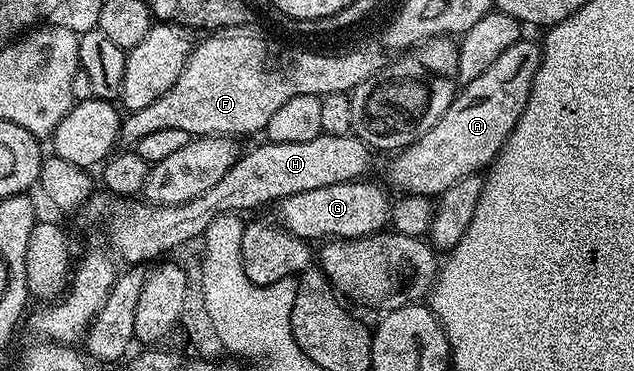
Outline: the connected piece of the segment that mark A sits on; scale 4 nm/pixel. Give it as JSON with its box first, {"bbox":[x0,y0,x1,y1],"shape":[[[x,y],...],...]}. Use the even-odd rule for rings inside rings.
{"bbox":[391,38,543,196],"shape":[[[520,38],[497,62],[489,66],[473,82],[460,87],[455,100],[445,114],[424,136],[402,149],[391,164],[391,184],[403,194],[413,196],[442,196],[453,182],[482,173],[503,149],[504,142],[517,126],[533,86],[543,53],[540,45]]]}

